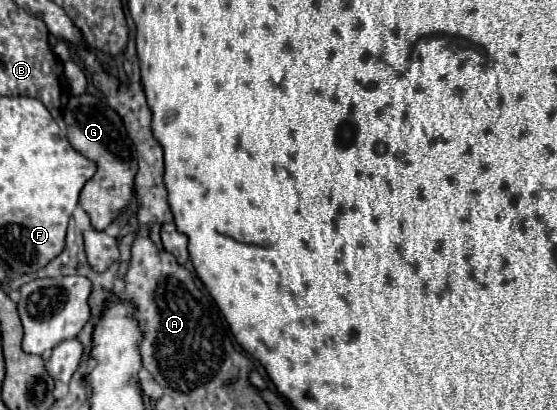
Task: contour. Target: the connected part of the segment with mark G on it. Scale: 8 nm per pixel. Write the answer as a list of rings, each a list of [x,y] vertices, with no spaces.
[[[88,93],[80,97],[70,97],[68,107],[64,111],[64,121],[68,125],[68,141],[72,143],[72,147],[86,159],[94,161],[98,167],[94,177],[84,185],[80,193],[80,205],[88,213],[92,227],[96,231],[104,231],[130,205],[130,199],[134,193],[134,177],[138,173],[136,149],[118,113],[110,109],[108,103],[100,97],[94,97]]]

